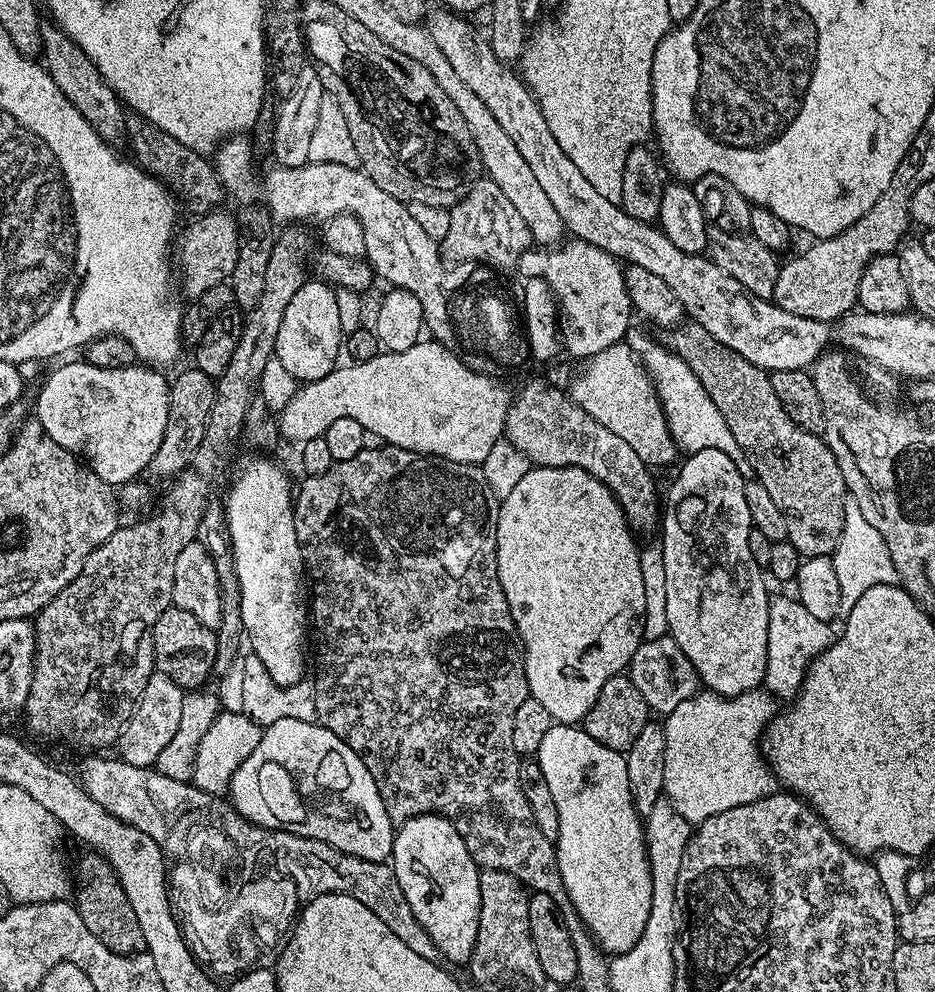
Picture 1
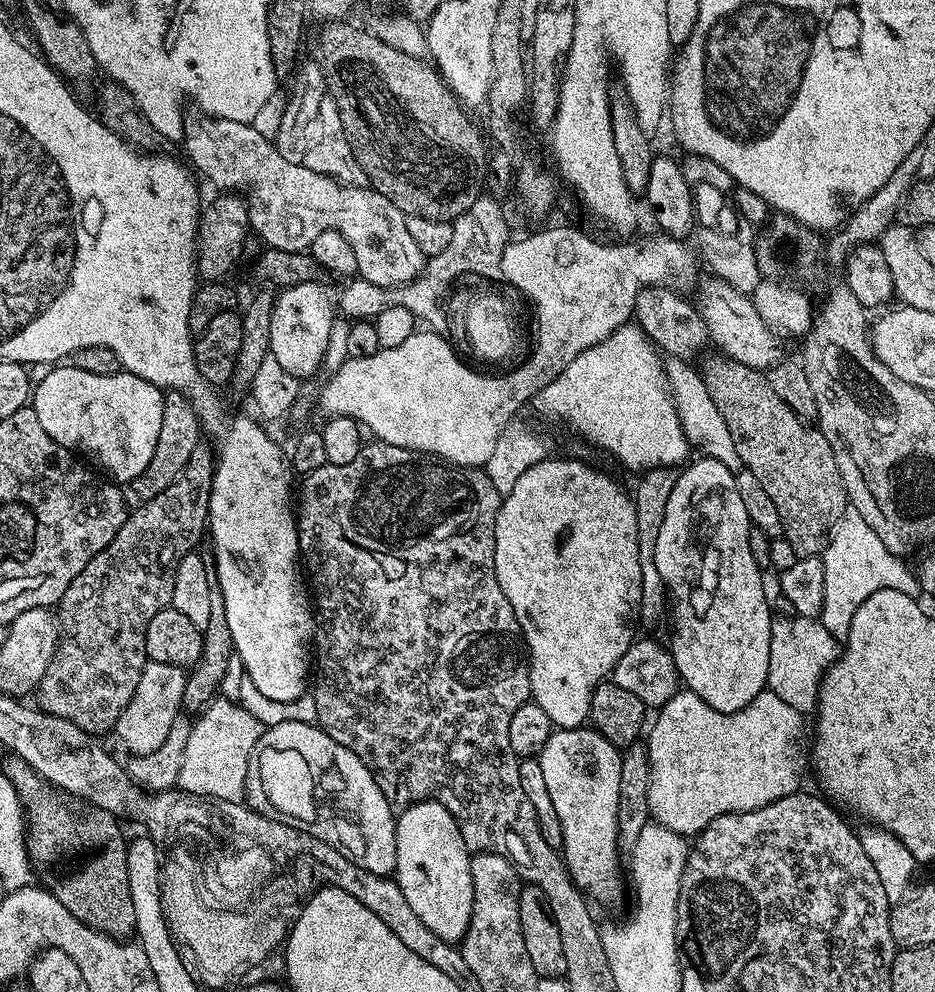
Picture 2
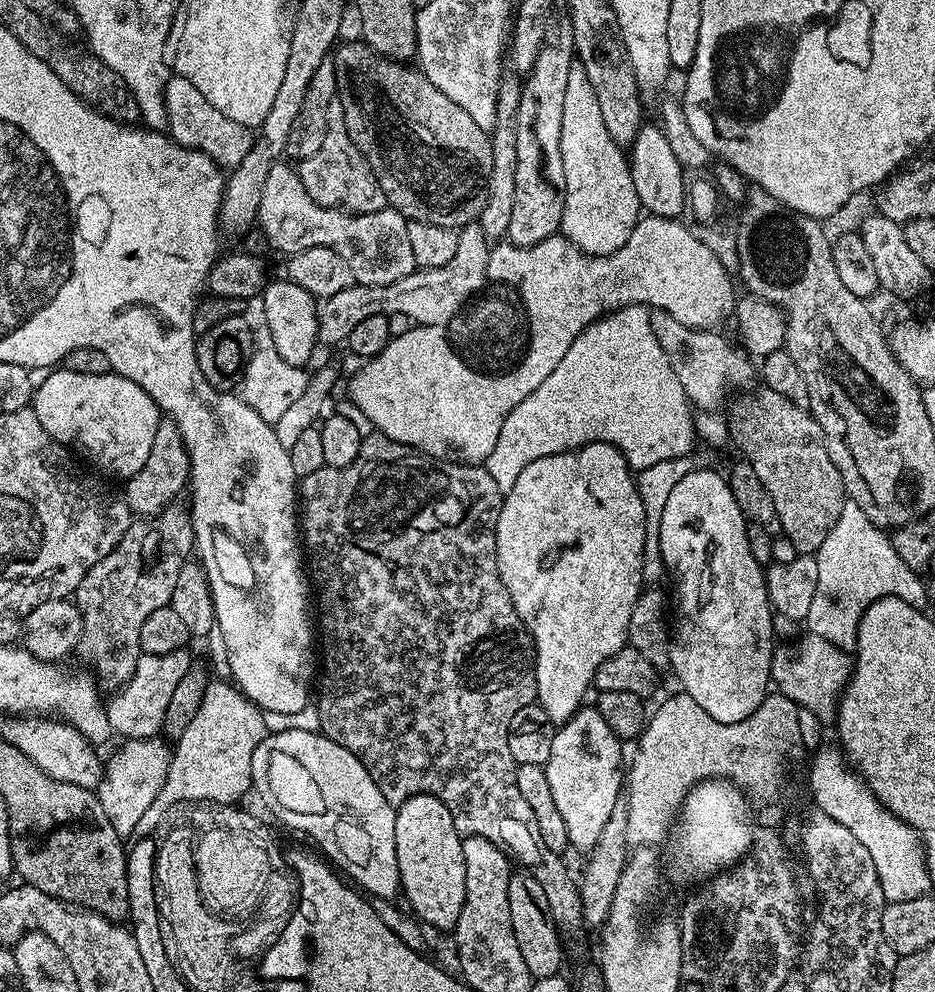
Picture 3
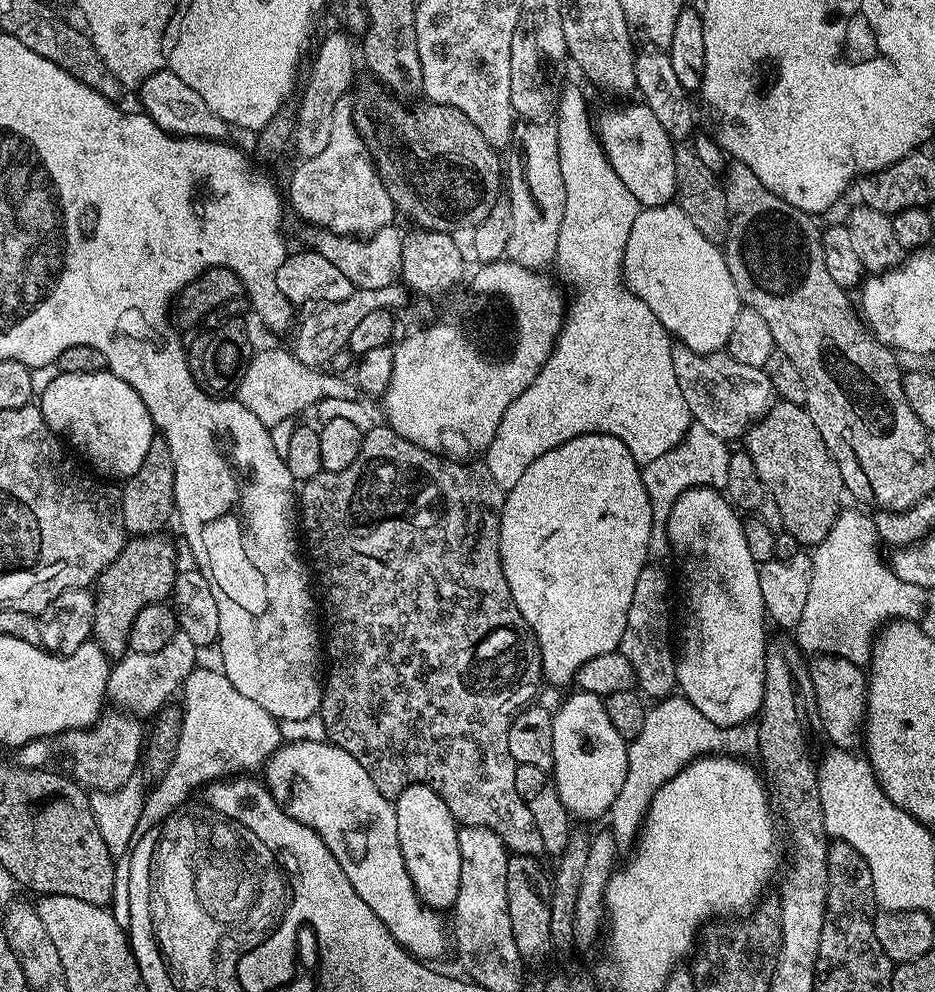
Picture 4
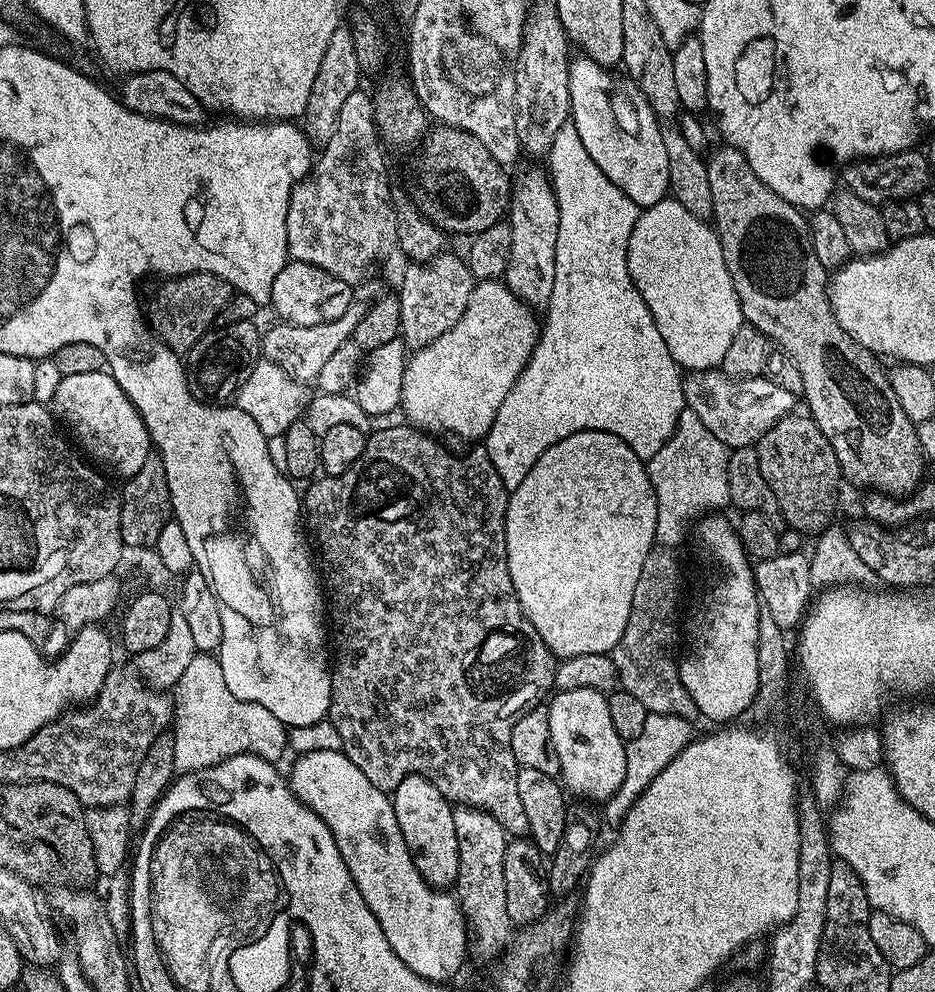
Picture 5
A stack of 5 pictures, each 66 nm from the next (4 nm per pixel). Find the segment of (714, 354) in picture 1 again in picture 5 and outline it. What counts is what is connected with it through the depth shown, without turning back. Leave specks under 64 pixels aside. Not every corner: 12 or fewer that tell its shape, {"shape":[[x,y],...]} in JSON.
{"shape":[[811,415],[754,447],[787,527],[833,523],[840,463]]}

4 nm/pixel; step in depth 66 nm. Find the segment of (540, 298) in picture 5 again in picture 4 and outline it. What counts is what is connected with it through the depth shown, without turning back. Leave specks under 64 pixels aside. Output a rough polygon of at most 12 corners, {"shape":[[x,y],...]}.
{"shape":[[520,122],[507,259],[555,261],[566,186],[555,123]]}

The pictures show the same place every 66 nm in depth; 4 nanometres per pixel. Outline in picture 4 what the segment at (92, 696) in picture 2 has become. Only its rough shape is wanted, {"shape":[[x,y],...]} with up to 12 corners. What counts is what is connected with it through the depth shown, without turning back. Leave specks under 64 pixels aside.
{"shape":[[129,539],[98,578],[92,636],[124,654],[147,604],[167,601],[176,548]]}

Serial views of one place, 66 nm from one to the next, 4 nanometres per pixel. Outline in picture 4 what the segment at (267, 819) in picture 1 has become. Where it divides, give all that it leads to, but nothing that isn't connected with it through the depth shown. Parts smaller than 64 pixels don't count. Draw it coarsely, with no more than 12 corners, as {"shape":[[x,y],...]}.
{"shape":[[281,743],[262,779],[415,959],[449,947],[396,805],[346,750]]}

